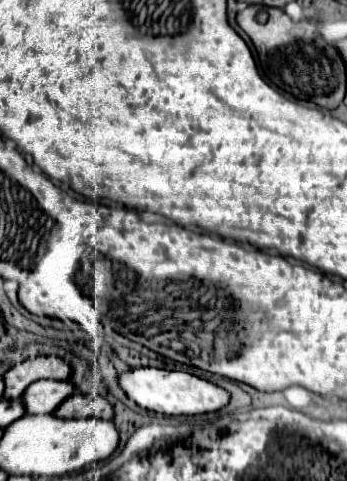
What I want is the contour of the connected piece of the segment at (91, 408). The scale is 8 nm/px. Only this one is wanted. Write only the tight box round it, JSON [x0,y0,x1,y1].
[56,394,112,420]

